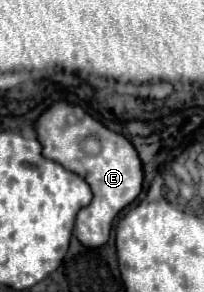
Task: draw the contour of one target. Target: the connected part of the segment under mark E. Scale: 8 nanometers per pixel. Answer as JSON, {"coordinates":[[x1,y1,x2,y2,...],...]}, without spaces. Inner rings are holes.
{"coordinates":[[61,101,47,107,47,111,43,111,39,115,39,119,35,123,35,131,37,131,37,139,43,147,43,155,47,159,61,163,65,169,77,173,79,177,83,177,93,191,93,201,77,213,73,233,87,247,105,245,109,239,109,233,111,233,113,219,117,217,117,213,123,207,127,207,131,201,135,201,135,197,141,193,141,187,143,187,143,167,141,167,141,159,139,159,135,147,123,135,113,133,105,125,95,121,81,107],[87,135,93,135,101,141,101,153,95,157,85,155,79,147,79,143]]}

